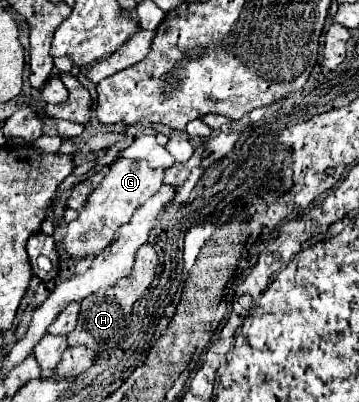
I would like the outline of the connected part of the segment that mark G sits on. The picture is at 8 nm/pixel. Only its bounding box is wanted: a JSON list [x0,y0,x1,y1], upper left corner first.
[62,158,164,260]

